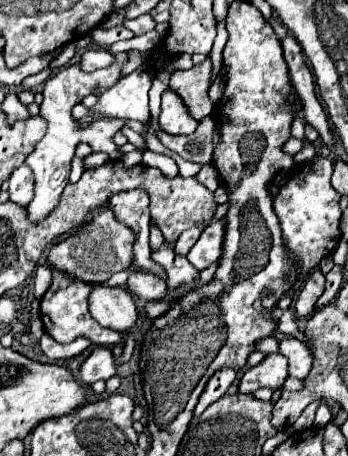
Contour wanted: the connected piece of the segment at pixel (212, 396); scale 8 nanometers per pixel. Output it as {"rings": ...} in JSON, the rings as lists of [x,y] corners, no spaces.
{"rings":[[[223,368],[223,370],[215,372],[213,378],[207,382],[201,398],[199,398],[199,404],[195,408],[195,418],[199,418],[203,414],[203,410],[207,406],[211,406],[215,400],[225,396],[225,392],[233,384],[233,380],[235,380],[235,370],[233,368]]]}

